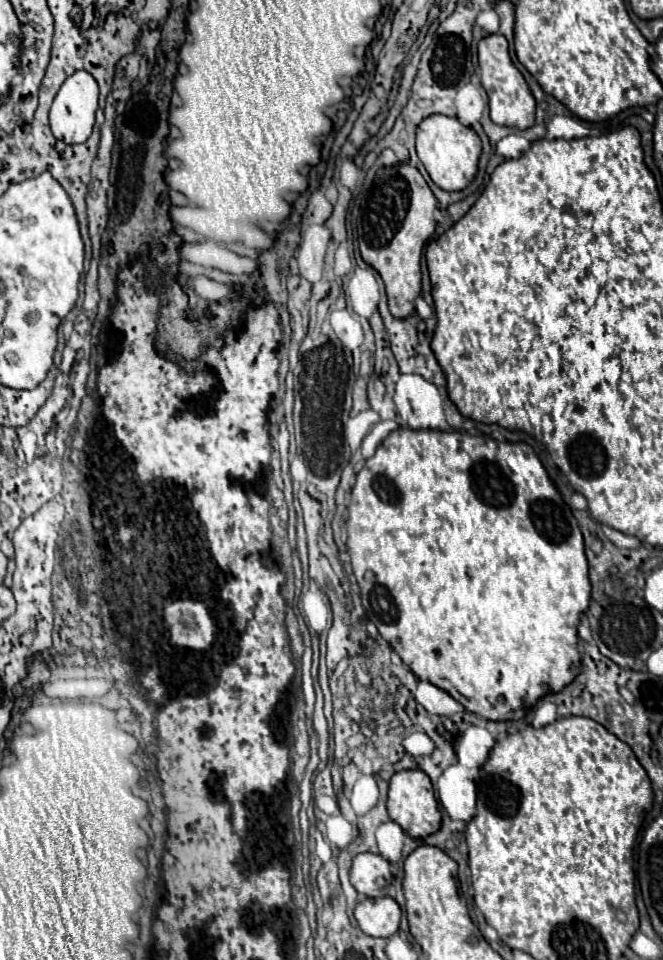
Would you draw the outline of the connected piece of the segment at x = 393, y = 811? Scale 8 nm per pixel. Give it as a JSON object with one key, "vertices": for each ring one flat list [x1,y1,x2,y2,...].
{"vertices":[[402,770,402,772,396,772,392,776,390,790,388,790,388,814,412,838,426,838,440,828,442,814,438,812,434,788,432,788,432,782,430,782,426,772,422,772,422,770]]}

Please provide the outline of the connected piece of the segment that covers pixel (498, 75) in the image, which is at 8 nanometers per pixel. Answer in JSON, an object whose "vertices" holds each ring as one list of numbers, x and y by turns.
{"vertices":[[488,34,478,42,478,64,482,70,482,86,488,92,490,98,490,118,498,126,508,128,530,128,534,124,534,110,536,102,534,96,524,80,524,76,518,72,518,68,510,60,508,42,502,34]]}

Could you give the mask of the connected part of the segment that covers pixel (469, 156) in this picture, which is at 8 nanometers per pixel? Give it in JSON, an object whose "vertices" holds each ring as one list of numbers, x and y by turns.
{"vertices":[[434,114,434,116,426,116,426,120,418,124,416,152,436,186,440,186,442,190,462,190,470,184,470,180,476,174,482,144,472,128,460,124,452,116]]}

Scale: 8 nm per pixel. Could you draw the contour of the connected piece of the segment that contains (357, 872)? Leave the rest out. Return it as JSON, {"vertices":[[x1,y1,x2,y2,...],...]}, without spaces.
{"vertices":[[364,852,354,856,350,868,350,882,358,890,360,896,386,896,392,884,390,864,372,852]]}

